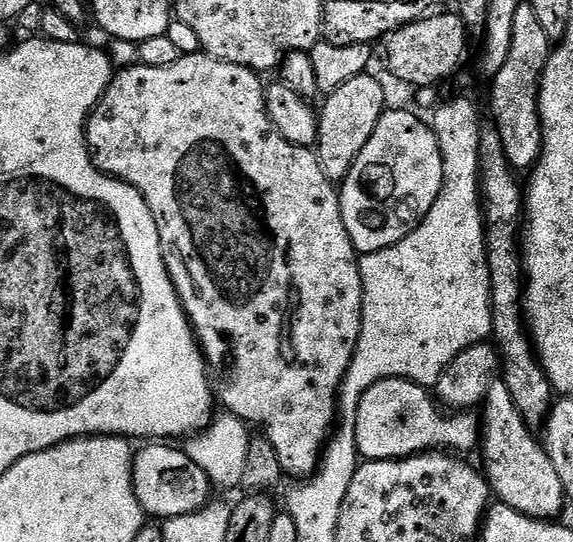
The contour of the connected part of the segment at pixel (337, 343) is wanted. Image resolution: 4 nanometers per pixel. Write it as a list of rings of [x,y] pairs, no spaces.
[[[196,53],[197,55],[182,54],[179,61],[175,61],[175,65],[166,65],[164,69],[155,69],[154,67],[142,67],[140,65],[132,65],[126,71],[118,70],[113,78],[109,80],[109,88],[101,95],[101,99],[97,106],[89,112],[88,120],[85,124],[85,142],[89,145],[89,156],[93,159],[93,164],[97,166],[105,174],[113,176],[115,179],[121,180],[123,183],[129,183],[135,190],[147,201],[147,209],[151,209],[151,217],[155,217],[155,225],[159,229],[159,237],[161,238],[162,248],[174,251],[181,258],[181,263],[185,266],[185,271],[189,274],[189,279],[193,282],[193,287],[197,290],[197,299],[203,306],[198,309],[197,316],[194,314],[191,319],[191,326],[195,332],[195,338],[201,348],[201,354],[205,356],[205,365],[209,382],[213,389],[213,398],[218,404],[221,403],[226,412],[237,416],[242,423],[252,425],[254,428],[260,429],[263,435],[269,439],[274,447],[275,453],[278,455],[279,465],[282,472],[286,476],[297,479],[293,481],[305,481],[316,472],[321,456],[331,438],[331,432],[335,427],[335,420],[339,415],[339,392],[341,383],[345,379],[347,369],[353,360],[353,354],[357,348],[359,341],[359,333],[361,332],[361,269],[359,266],[358,252],[353,249],[353,242],[347,233],[347,225],[343,225],[343,213],[341,212],[341,196],[338,188],[325,176],[321,168],[321,162],[318,161],[316,154],[308,147],[296,147],[291,145],[291,141],[287,141],[278,131],[273,128],[267,109],[265,108],[265,88],[266,84],[261,83],[262,76],[251,70],[249,67],[235,65],[234,63],[224,63],[218,59],[212,59],[211,56],[204,53]]]

